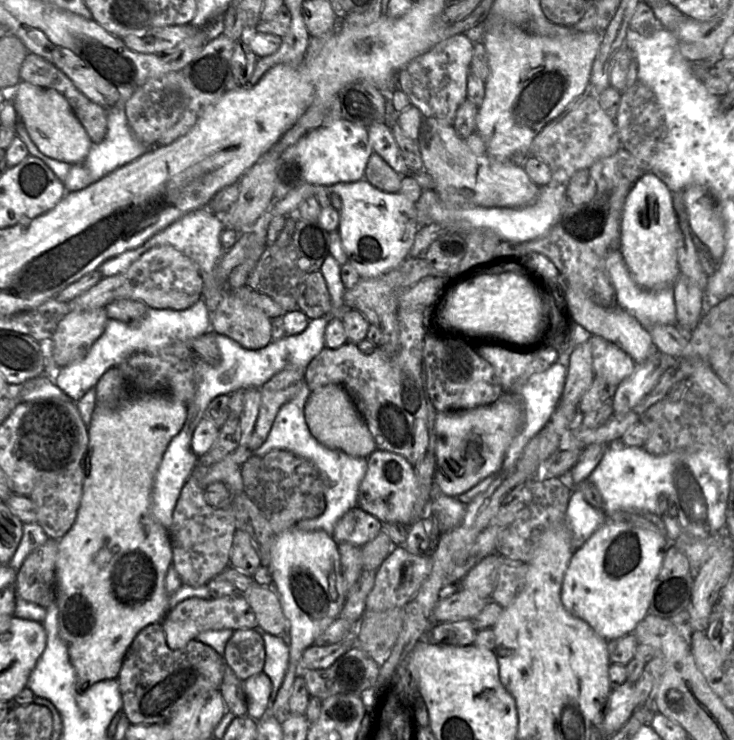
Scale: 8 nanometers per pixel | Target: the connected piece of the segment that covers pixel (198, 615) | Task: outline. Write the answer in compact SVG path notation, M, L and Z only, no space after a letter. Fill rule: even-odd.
M240 592L222 598L184 600L169 610L161 624L167 644L171 649L183 648L190 640L196 639L197 635L205 630L256 629L258 626L254 611Z

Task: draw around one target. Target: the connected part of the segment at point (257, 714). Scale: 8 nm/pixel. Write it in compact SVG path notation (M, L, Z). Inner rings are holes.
M262 671L243 681L248 715L257 720L266 717L272 690L270 678Z

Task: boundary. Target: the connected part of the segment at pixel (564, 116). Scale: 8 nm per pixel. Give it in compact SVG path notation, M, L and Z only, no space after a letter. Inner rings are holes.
M585 93L536 135L530 145L529 156L548 165L551 170L550 185L566 185L574 173L613 155L620 147L622 145L614 120L601 109L596 94Z

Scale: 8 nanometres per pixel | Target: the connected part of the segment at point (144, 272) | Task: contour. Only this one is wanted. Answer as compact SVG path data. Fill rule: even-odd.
M173 246L149 249L123 272L102 277L90 290L69 302L70 310L103 308L118 299L131 299L152 309L184 310L202 298L203 281L193 260Z

